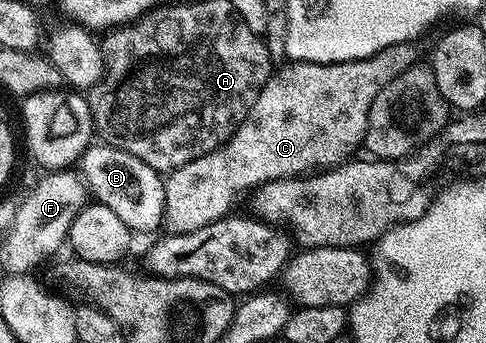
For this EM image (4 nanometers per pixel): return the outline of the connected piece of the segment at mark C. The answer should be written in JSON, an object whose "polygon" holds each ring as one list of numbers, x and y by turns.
{"polygon":[[403,41,390,47,382,47,382,51,357,61,292,61,281,64,262,87,258,99,254,99,254,107,250,107,244,122,224,144,167,174,164,182,164,225,173,233,198,231,198,227,206,227,229,216,233,212,232,204,235,203,236,196,244,191,246,193,263,181,299,177,309,171,323,171,343,165,355,154,352,152,356,148,359,150,363,146,370,107,374,99,378,99,378,91,382,91,382,87,386,87,390,79,398,79,402,71,417,64,416,47,416,41]]}

